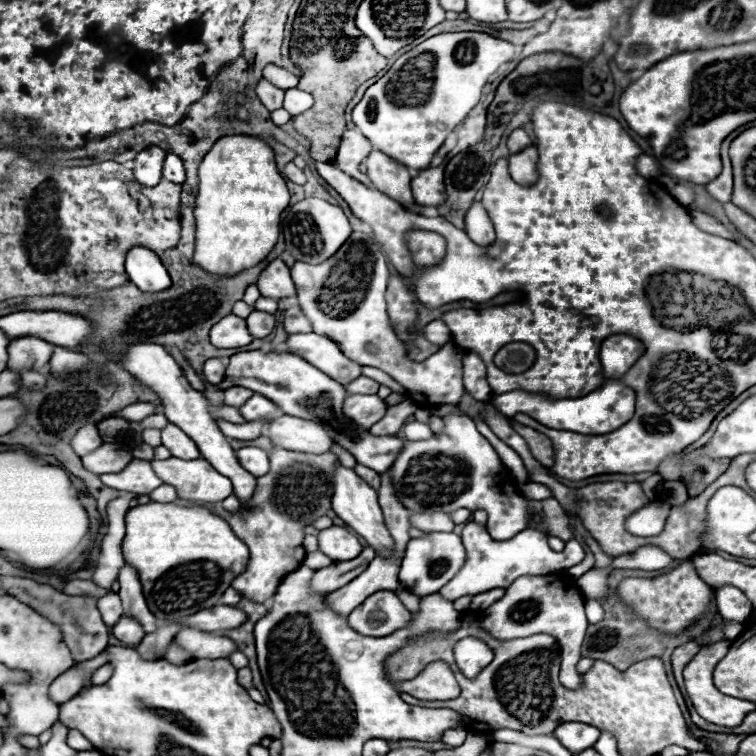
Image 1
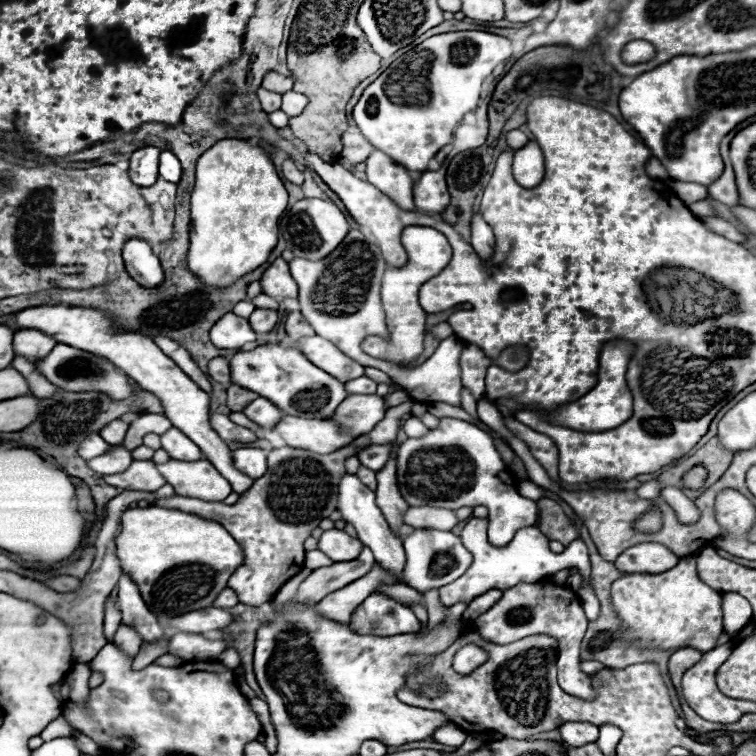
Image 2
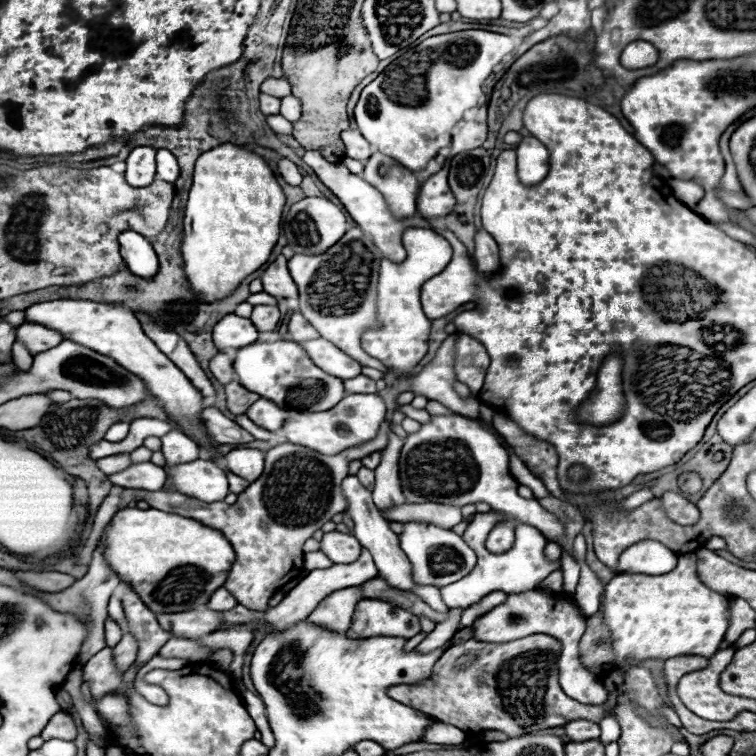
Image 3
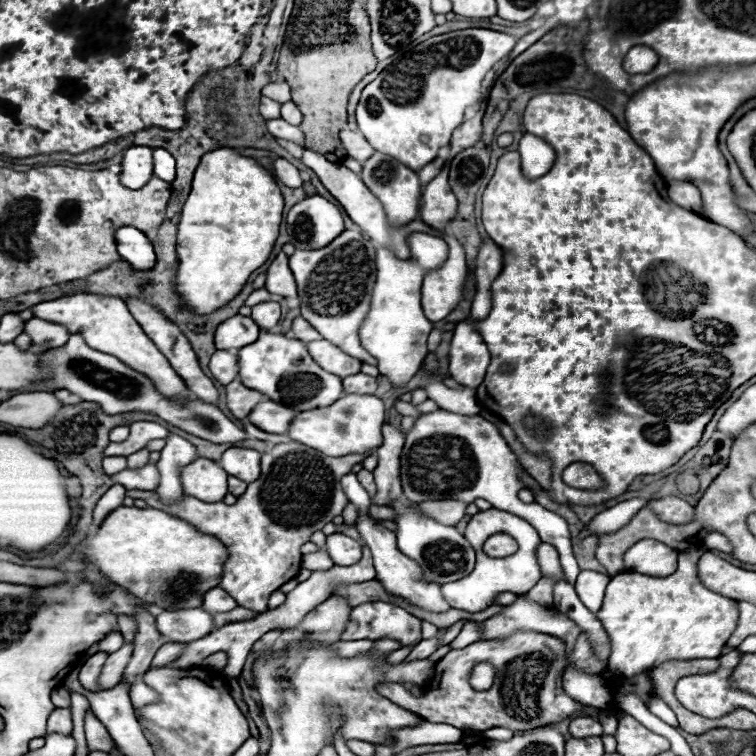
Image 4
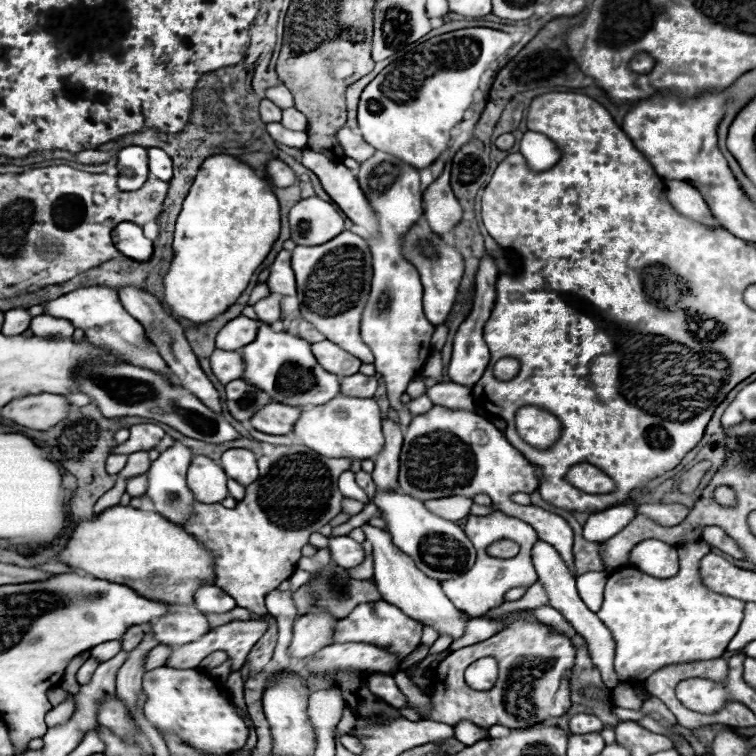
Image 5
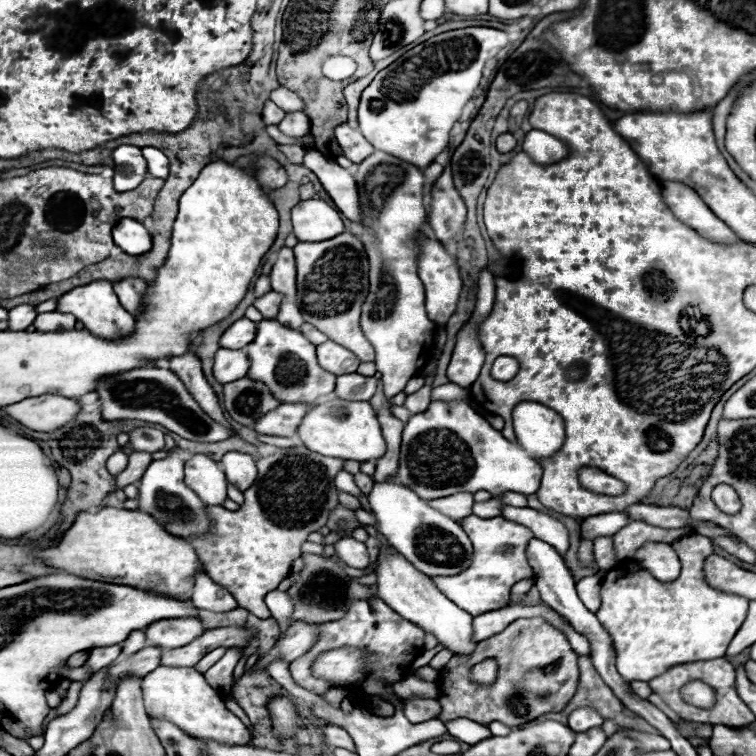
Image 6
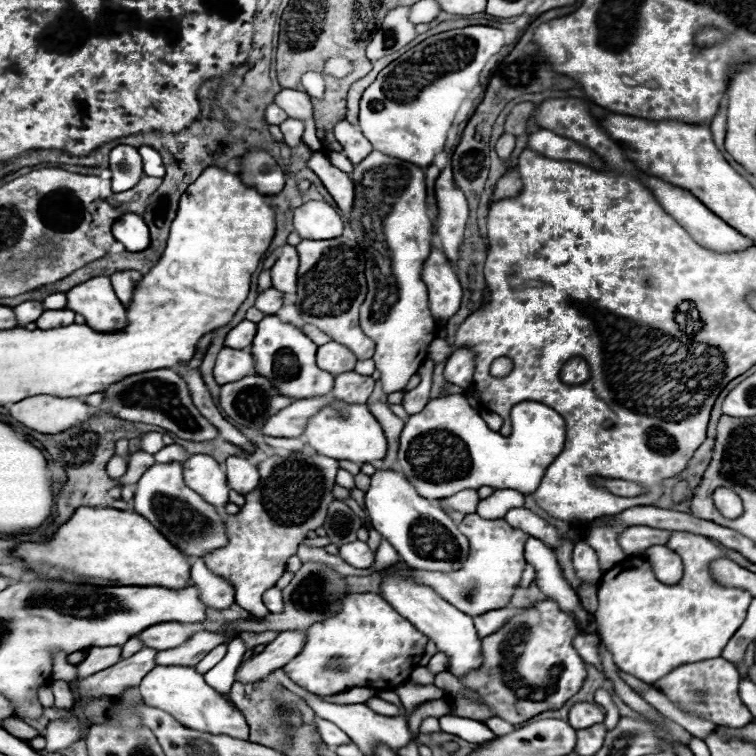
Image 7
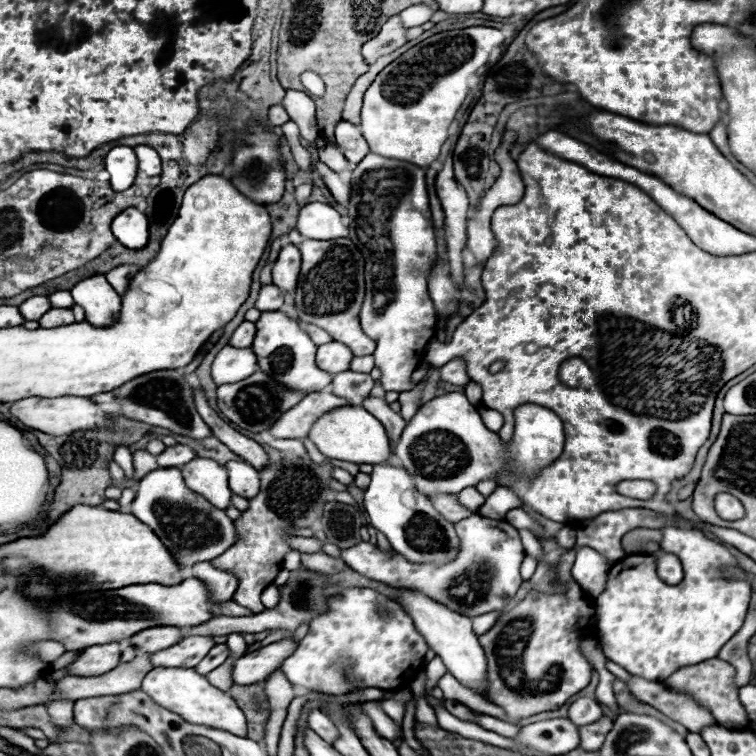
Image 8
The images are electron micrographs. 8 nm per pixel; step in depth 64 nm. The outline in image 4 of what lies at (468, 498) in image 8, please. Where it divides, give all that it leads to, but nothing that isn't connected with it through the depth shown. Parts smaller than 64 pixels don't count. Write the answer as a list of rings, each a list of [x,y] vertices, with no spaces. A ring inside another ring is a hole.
[[[426,500],[426,502],[420,502],[418,504],[418,512],[422,512],[424,516],[430,516],[432,520],[440,520],[442,524],[450,524],[450,526],[456,526],[464,512],[466,512],[466,506],[464,502],[460,500],[440,500],[440,502],[432,502],[432,500]]]

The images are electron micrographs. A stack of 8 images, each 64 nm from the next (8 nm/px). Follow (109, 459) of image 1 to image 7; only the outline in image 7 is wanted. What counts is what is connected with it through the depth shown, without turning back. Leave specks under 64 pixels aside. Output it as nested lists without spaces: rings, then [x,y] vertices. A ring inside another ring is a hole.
[[[112,456],[108,462],[108,474],[112,478],[120,478],[126,472],[126,460],[120,456]]]

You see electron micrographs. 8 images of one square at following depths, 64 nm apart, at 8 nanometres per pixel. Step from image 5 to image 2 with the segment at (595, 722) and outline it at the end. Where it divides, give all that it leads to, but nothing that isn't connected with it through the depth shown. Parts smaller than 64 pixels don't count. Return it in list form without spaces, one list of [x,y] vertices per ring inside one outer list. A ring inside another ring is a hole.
[[[570,722],[570,724],[562,724],[558,728],[564,746],[572,746],[572,748],[580,748],[582,744],[592,744],[598,740],[598,726],[588,724],[588,722]]]

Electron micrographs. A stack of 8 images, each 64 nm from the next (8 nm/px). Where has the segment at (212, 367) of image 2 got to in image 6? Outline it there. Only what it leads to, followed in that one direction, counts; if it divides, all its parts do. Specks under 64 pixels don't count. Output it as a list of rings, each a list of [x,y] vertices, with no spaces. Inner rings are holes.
[[[220,348],[214,354],[214,378],[220,384],[244,378],[248,374],[248,368],[250,368],[250,362],[244,350]]]

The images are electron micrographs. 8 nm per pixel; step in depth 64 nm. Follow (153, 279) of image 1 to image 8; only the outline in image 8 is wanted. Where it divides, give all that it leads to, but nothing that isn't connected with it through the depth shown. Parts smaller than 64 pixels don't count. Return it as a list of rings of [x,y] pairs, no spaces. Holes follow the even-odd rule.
[[[128,208],[112,222],[112,232],[126,248],[144,248],[148,242],[148,218],[136,208]]]

